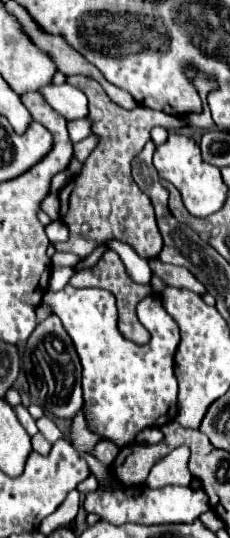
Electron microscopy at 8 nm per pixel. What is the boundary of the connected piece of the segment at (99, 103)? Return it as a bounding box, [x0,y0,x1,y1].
[52,77,184,259]

